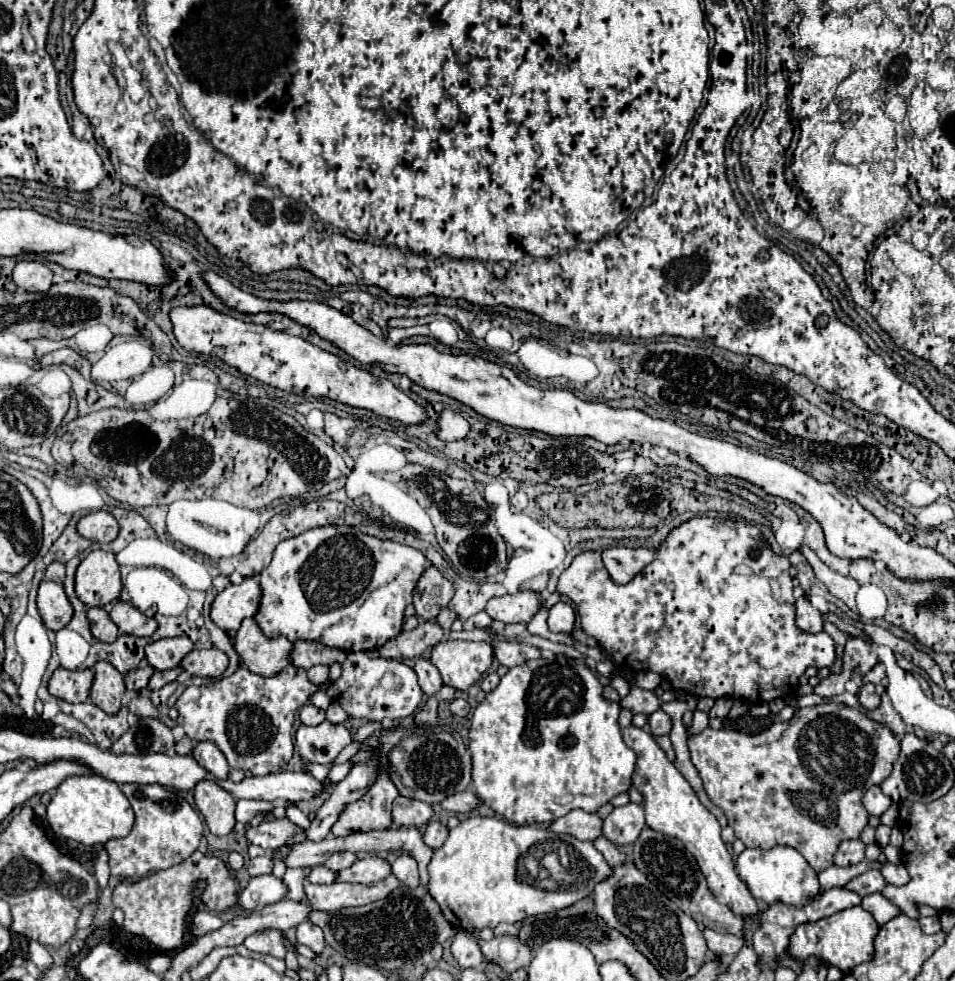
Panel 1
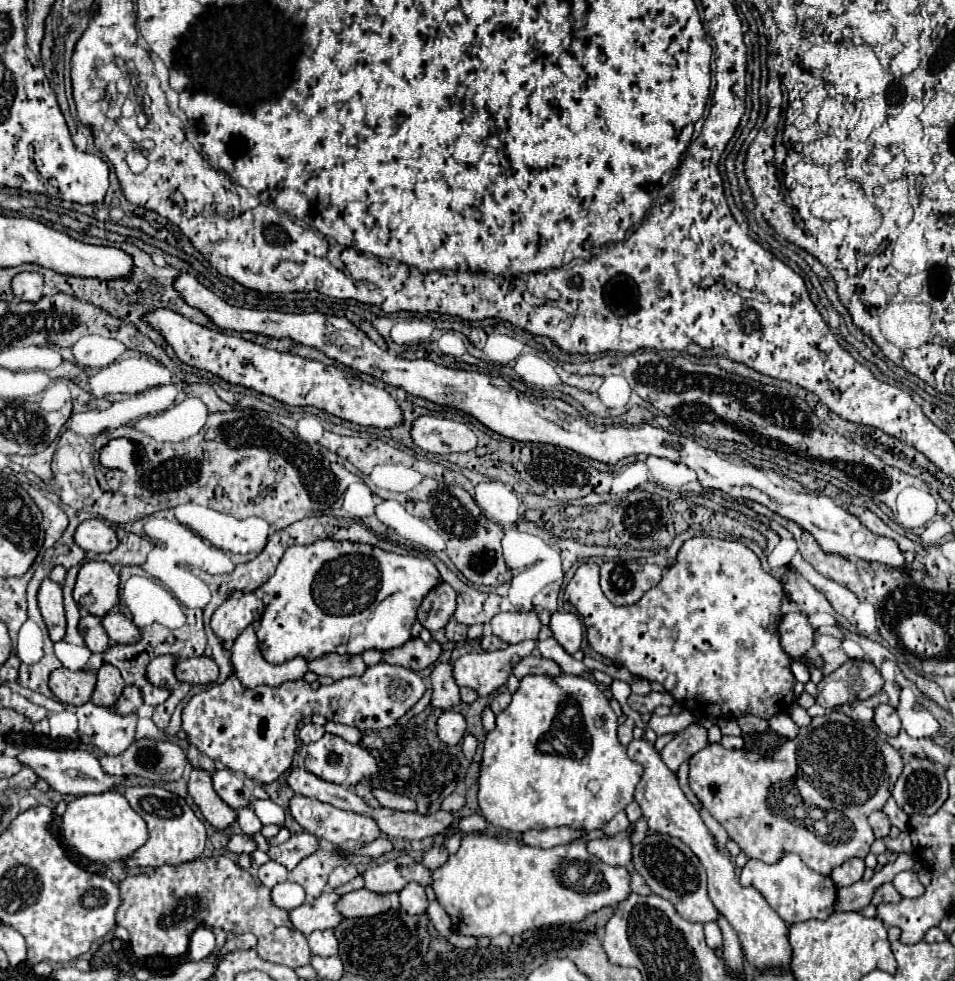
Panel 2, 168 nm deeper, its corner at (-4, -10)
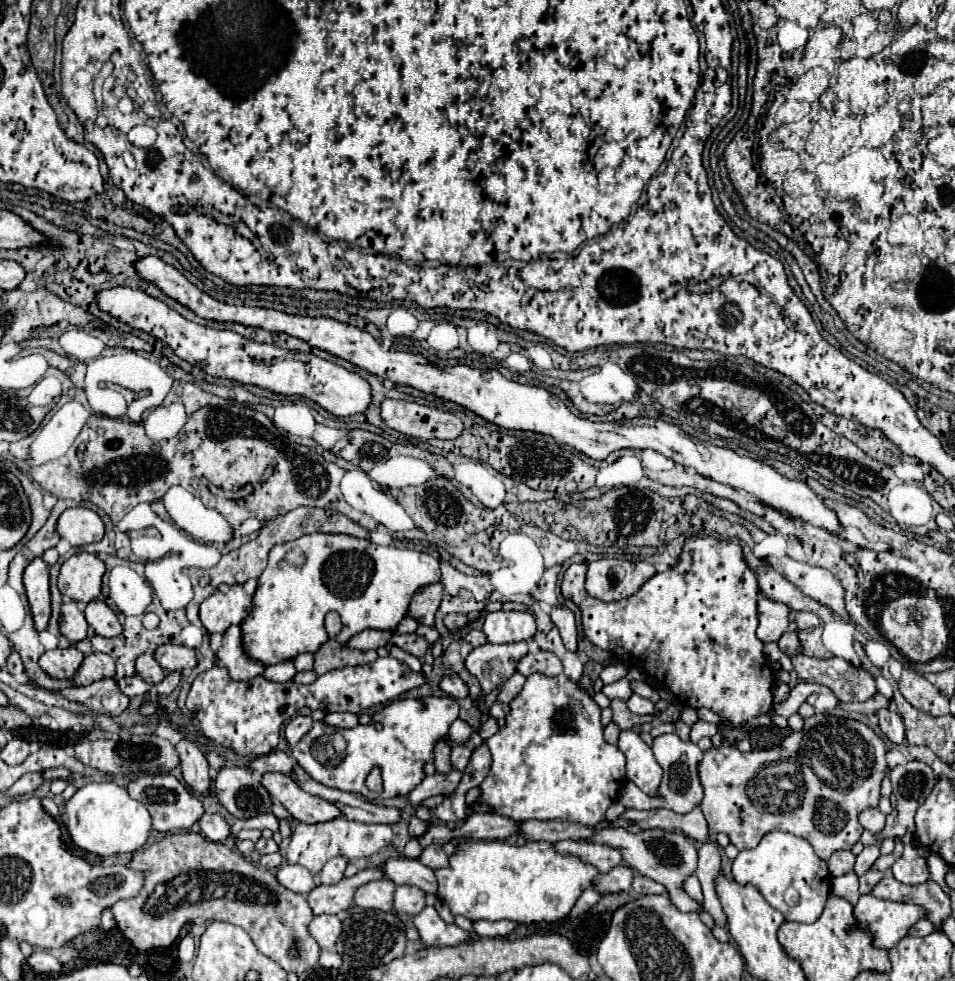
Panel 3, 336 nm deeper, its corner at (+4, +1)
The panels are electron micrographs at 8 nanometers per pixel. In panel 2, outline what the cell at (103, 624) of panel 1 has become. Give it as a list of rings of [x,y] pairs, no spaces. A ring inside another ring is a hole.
[[[92,614],[82,616],[82,620],[80,620],[80,632],[84,632],[86,646],[92,652],[106,652],[110,648],[108,634],[104,632],[104,626],[102,626],[102,622],[100,622],[98,616],[92,616]]]

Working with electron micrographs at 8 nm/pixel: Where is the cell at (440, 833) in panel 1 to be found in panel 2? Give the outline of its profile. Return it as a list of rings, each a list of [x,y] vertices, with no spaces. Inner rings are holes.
[[[434,842],[426,852],[424,852],[424,858],[422,858],[422,864],[428,868],[428,870],[434,870],[434,868],[440,868],[444,862],[448,860],[448,850],[442,842]]]

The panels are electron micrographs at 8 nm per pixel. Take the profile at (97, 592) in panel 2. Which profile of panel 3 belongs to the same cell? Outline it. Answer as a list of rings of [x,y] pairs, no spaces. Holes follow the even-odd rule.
[[[76,553],[62,563],[58,575],[58,589],[64,599],[86,605],[100,595],[104,571],[106,567],[96,555]]]

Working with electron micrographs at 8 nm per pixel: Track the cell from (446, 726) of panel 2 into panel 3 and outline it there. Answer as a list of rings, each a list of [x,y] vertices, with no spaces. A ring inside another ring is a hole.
[[[448,695],[396,699],[376,711],[372,715],[372,723],[368,725],[340,729],[330,727],[324,721],[316,721],[314,727],[292,749],[292,757],[322,785],[348,793],[360,793],[370,801],[404,797],[426,777],[424,765],[434,761],[436,741],[446,739],[454,719],[458,719],[458,703]],[[374,723],[382,723],[382,729],[376,731]],[[374,767],[380,767],[382,771],[382,793],[374,793],[366,787],[366,777]]]

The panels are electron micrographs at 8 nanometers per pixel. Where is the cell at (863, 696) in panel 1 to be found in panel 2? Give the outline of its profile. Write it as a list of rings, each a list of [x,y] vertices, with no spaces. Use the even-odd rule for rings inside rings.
[[[880,704],[876,708],[876,714],[874,714],[874,724],[878,726],[880,732],[888,734],[888,736],[896,736],[898,730],[900,730],[900,720],[898,720],[898,714],[892,706],[888,704]]]

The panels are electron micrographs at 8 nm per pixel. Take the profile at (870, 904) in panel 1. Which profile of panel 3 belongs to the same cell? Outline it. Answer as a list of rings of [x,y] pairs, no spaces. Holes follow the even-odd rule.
[[[854,873],[834,877],[832,879],[832,893],[838,895],[838,897],[844,897],[846,901],[850,901],[854,905],[858,901],[858,897],[860,897],[860,893],[858,893],[858,877]]]

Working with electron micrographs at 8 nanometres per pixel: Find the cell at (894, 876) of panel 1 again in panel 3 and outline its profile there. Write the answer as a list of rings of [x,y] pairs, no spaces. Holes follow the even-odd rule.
[[[916,857],[914,861],[896,859],[896,863],[892,865],[892,875],[904,885],[920,885],[930,879],[928,863],[924,857]]]

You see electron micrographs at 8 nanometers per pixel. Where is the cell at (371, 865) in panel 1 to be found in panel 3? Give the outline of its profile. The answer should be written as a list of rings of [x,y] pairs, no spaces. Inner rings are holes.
[[[392,857],[392,859],[384,861],[384,873],[386,873],[386,879],[394,881],[396,885],[416,885],[424,893],[438,895],[434,871],[416,859]]]

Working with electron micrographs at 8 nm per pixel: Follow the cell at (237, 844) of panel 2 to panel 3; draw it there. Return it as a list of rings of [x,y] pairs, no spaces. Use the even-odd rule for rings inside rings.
[[[204,813],[198,821],[200,831],[210,839],[210,841],[224,841],[226,837],[230,837],[230,827],[228,823],[222,819],[222,815],[210,815]]]

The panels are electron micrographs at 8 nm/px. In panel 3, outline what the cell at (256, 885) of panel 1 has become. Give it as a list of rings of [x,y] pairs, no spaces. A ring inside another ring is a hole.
[[[284,863],[278,871],[276,871],[276,877],[278,881],[294,891],[294,893],[302,893],[302,895],[308,895],[314,887],[316,887],[316,881],[314,881],[314,875],[308,873],[308,869],[304,869],[302,865],[288,865]]]

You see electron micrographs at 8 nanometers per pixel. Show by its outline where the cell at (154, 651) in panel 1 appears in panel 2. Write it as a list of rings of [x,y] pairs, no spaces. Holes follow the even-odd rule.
[[[156,656],[150,664],[148,664],[148,674],[146,678],[160,688],[170,688],[176,686],[176,676],[174,676],[174,668],[176,668],[178,658],[176,656]]]

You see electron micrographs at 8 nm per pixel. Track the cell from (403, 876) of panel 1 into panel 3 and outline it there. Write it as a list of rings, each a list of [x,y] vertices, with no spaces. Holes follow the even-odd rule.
[[[400,885],[396,887],[396,893],[394,893],[394,911],[400,917],[414,917],[426,907],[424,897],[426,893],[422,889],[412,885]]]

